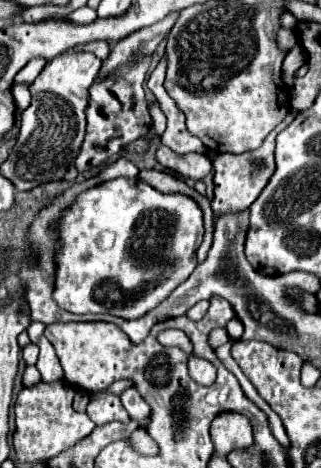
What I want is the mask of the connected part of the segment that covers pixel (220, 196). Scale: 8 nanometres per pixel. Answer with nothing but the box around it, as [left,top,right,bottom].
[212,122,286,218]

